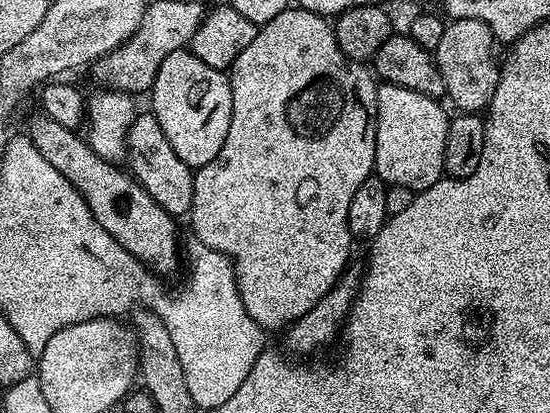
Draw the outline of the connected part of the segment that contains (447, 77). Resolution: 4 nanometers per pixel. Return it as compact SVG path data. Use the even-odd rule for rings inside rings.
M461 18L451 20L447 24L445 34L441 34L441 42L433 53L436 66L441 70L441 78L445 82L446 99L456 104L460 113L482 113L490 104L497 90L500 61L495 61L495 35L477 18Z

